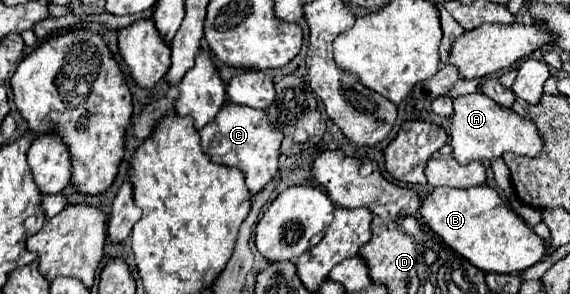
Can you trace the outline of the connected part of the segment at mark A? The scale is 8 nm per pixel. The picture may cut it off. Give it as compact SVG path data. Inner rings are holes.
M483 91L463 95L453 99L455 115L451 123L451 147L453 147L453 157L459 163L469 163L469 161L491 161L495 157L501 157L507 151L513 151L517 155L527 155L527 157L537 157L541 153L541 137L537 133L537 127L527 119L519 117L513 109L501 107L499 103L493 103Z

